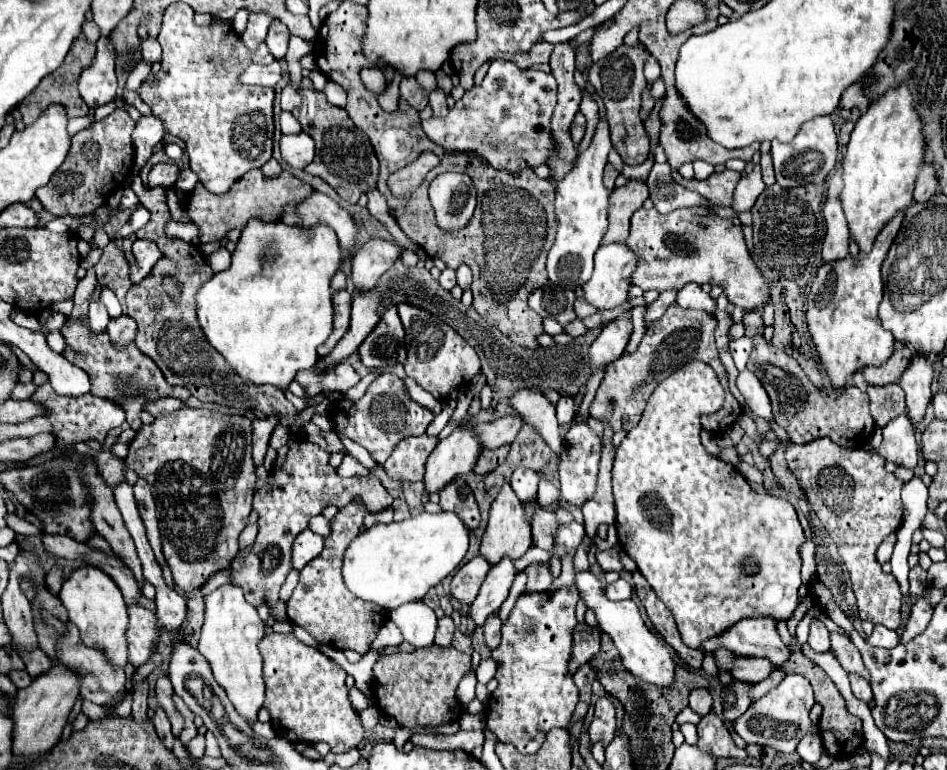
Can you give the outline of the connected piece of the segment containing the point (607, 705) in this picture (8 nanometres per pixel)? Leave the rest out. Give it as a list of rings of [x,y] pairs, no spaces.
[[[599,698],[595,704],[595,716],[589,727],[591,743],[602,742],[606,748],[615,736],[615,706],[609,698]]]

